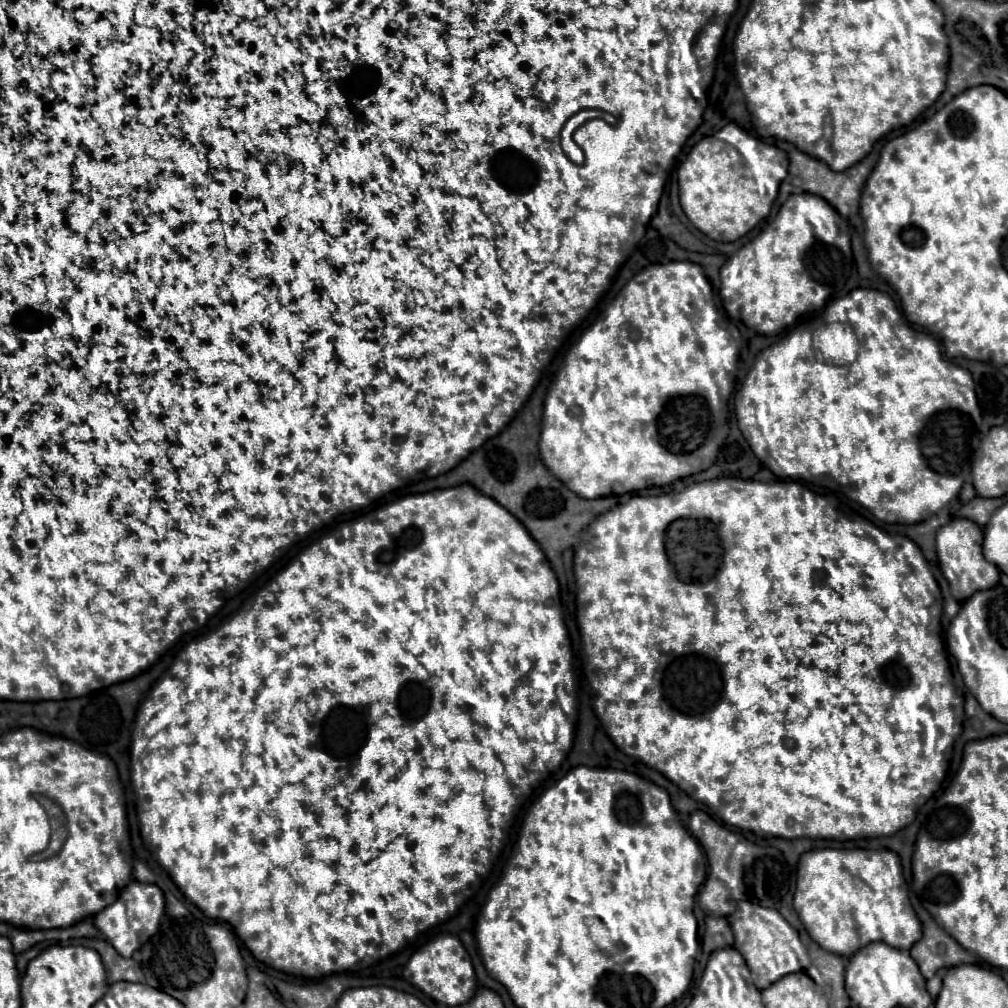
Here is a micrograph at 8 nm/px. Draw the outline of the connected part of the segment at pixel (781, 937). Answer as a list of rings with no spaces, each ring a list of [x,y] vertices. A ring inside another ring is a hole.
[[[740,901],[738,910],[730,918],[732,918],[730,926],[732,926],[734,938],[736,938],[734,948],[738,952],[742,950],[742,958],[746,960],[752,980],[758,990],[768,988],[770,984],[774,984],[778,978],[782,978],[786,974],[804,970],[804,962],[800,958],[808,958],[808,952],[802,946],[798,932],[780,916],[778,910],[764,908],[764,906],[758,906],[750,901]]]

